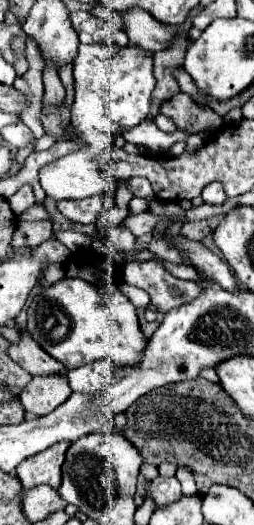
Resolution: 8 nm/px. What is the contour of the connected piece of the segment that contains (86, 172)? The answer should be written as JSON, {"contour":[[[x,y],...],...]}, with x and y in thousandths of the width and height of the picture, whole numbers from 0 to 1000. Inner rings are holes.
{"contour":[[[339,84],[307,91],[291,114],[291,202],[283,244],[323,267],[323,282],[181,312],[157,324],[157,350],[213,381],[315,381],[370,370],[409,370],[433,354],[409,312],[394,320],[402,293],[433,290],[449,263],[488,248],[551,236],[591,213],[591,179],[606,171],[598,103],[535,88],[409,88]]]}

